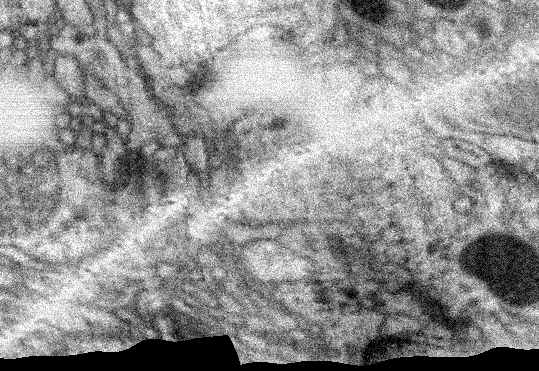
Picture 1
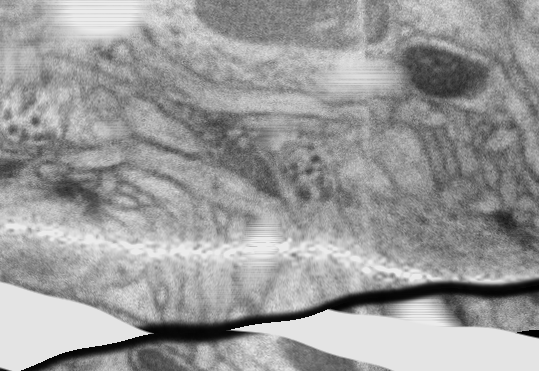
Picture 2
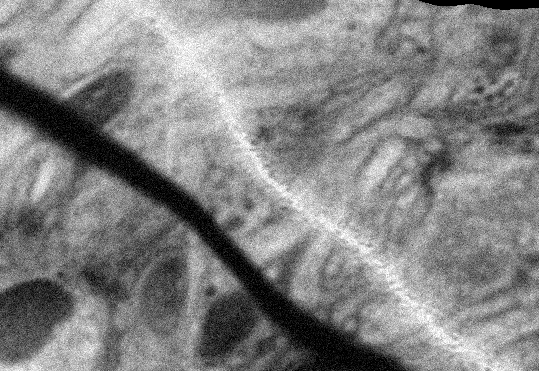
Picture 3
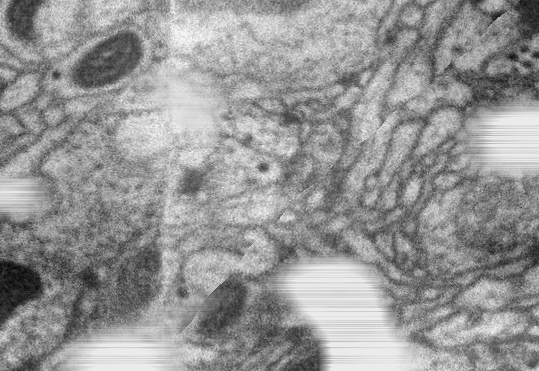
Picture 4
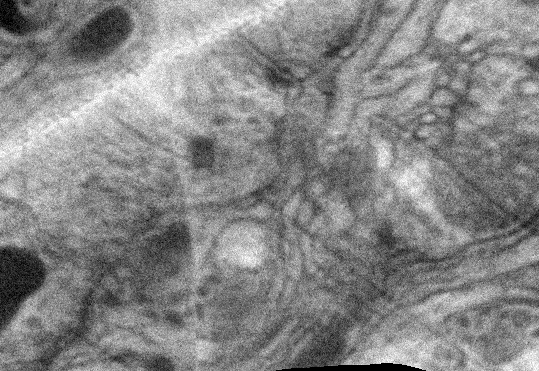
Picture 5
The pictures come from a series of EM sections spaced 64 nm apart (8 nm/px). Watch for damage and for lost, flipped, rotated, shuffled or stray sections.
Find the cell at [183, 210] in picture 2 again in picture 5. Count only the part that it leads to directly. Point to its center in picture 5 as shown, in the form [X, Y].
[416, 95]

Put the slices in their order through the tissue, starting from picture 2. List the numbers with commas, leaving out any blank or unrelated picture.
2, 3, 4, 5, 1

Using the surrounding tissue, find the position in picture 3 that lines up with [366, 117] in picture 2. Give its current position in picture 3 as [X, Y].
[170, 140]

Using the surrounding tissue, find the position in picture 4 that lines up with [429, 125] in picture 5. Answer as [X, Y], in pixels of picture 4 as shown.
[460, 156]

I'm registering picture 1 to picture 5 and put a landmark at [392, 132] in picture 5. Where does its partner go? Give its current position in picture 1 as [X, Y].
[97, 140]

